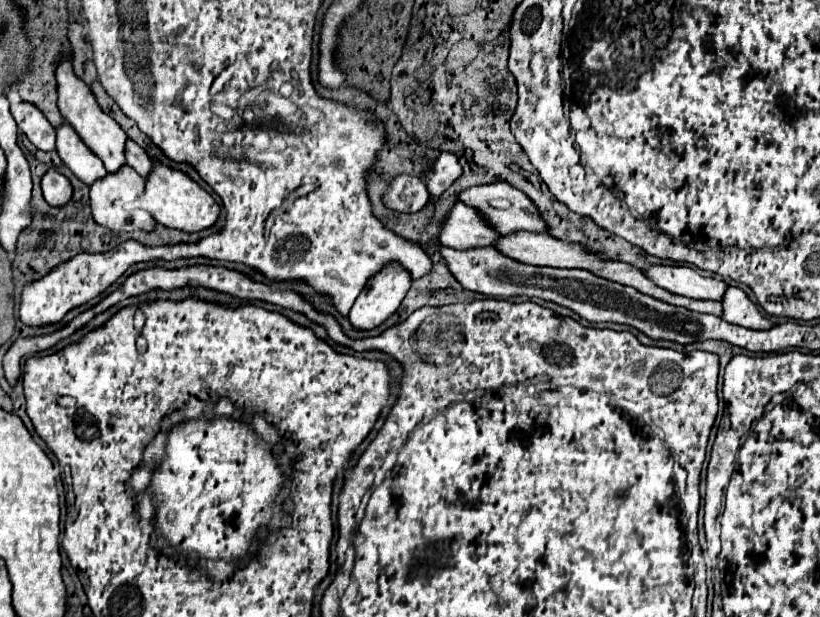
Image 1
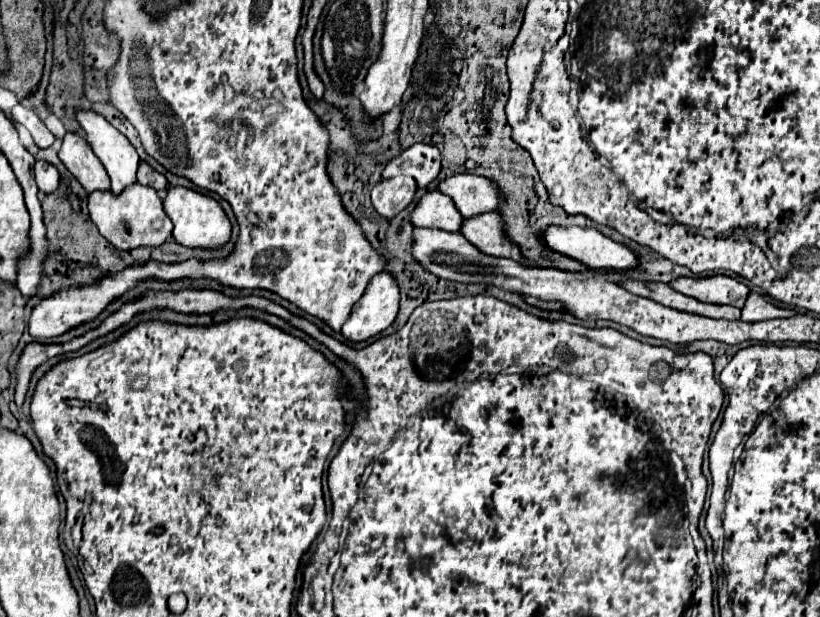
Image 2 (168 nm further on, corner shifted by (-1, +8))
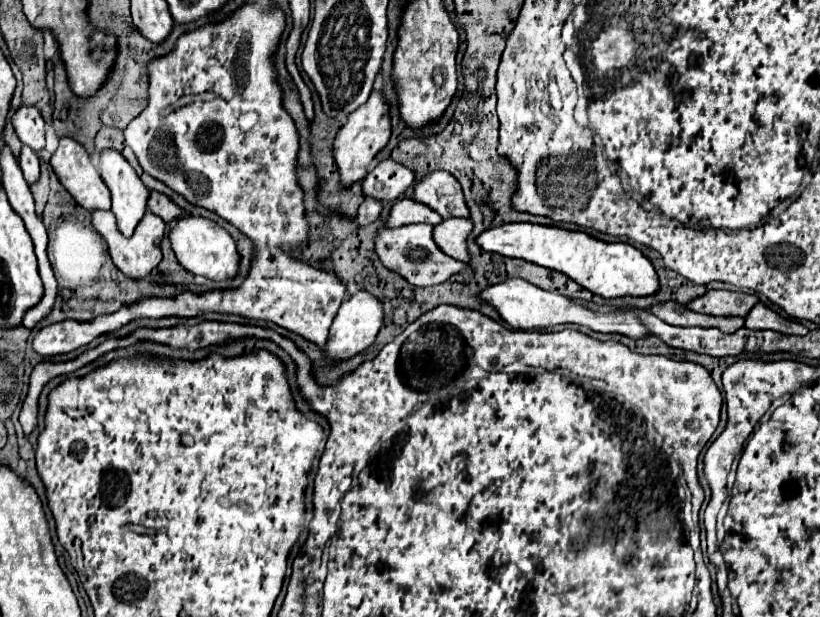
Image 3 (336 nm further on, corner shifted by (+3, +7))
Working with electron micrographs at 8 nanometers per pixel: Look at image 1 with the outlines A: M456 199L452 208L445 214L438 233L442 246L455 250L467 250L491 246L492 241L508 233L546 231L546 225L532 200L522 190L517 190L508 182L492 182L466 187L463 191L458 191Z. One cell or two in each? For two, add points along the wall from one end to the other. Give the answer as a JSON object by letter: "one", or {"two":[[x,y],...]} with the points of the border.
{"A":{"two":[[457,200],[473,208],[488,226],[500,234]]}}

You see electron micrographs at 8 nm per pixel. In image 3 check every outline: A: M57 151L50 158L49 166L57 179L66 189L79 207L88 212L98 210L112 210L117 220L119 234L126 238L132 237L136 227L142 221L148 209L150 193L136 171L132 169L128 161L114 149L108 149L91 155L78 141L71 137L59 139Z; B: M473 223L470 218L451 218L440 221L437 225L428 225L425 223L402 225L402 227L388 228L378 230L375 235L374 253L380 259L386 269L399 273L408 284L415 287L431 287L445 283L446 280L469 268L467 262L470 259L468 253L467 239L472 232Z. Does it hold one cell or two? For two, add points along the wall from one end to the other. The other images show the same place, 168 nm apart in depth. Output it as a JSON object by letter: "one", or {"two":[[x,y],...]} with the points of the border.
{"A":{"two":[[93,156],[93,161],[110,194],[111,208]]},"B":{"two":[[433,226],[431,237],[439,250],[456,260],[466,263]]}}

